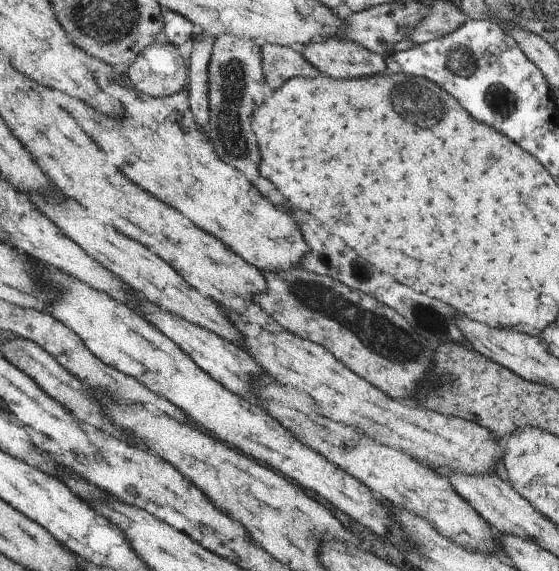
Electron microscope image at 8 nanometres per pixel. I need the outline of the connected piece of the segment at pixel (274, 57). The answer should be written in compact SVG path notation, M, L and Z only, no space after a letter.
M267 43L260 49L263 53L264 76L268 77L268 87L273 92L292 78L317 78L323 75L320 69L289 45Z

